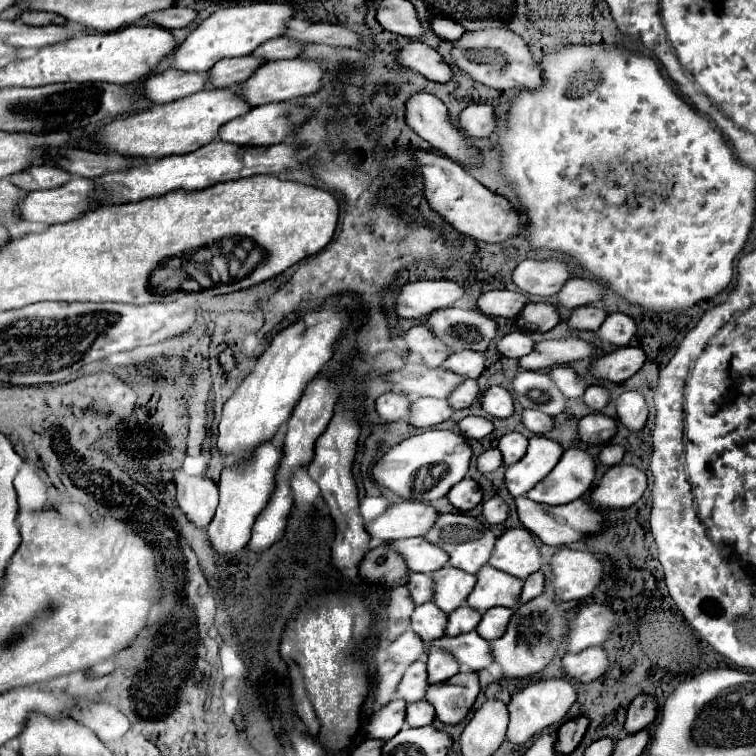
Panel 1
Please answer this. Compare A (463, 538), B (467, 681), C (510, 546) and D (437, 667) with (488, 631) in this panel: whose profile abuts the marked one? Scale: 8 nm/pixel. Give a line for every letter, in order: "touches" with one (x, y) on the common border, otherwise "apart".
A: apart
B: apart
C: apart
D: apart

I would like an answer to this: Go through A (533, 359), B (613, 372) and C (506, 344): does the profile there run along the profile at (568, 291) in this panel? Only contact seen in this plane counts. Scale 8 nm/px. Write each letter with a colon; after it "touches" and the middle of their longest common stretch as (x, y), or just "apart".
A: apart
B: apart
C: apart

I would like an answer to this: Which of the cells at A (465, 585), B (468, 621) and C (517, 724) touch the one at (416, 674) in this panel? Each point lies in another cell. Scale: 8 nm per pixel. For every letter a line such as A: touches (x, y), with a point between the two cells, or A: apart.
A: apart
B: apart
C: apart

